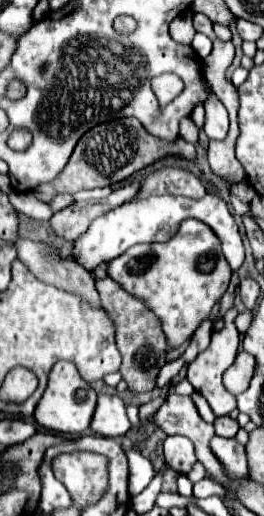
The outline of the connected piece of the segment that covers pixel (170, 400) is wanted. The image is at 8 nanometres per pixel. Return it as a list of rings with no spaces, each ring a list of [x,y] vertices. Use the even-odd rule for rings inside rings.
[[[169,394],[167,400],[163,402],[163,406],[153,416],[153,420],[167,434],[187,436],[195,446],[197,460],[205,466],[205,470],[215,480],[219,480],[223,486],[227,486],[229,480],[227,480],[227,476],[223,472],[223,466],[211,454],[211,448],[209,448],[209,440],[215,436],[215,430],[213,430],[211,424],[203,422],[203,418],[199,416],[191,396]]]

